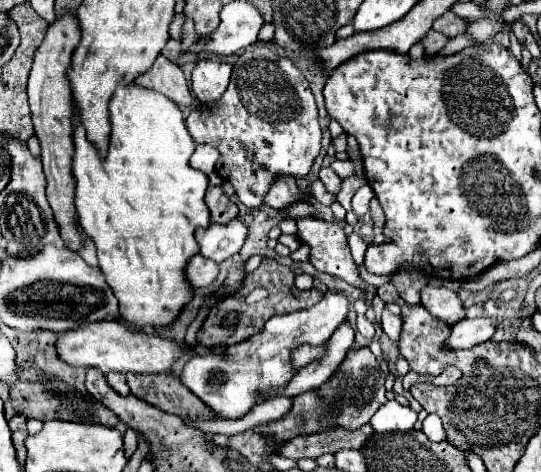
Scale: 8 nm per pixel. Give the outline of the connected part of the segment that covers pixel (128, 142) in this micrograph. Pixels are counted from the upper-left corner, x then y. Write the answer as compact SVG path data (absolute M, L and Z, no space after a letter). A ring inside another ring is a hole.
M123 85L115 91L111 103L109 103L109 111L111 111L111 141L109 141L109 153L105 159L101 159L99 151L85 139L85 131L83 127L75 125L73 131L73 141L75 141L75 157L73 157L73 175L77 179L77 195L75 195L75 205L77 205L77 213L79 213L79 225L83 227L83 231L91 237L91 241L97 245L97 259L99 259L99 269L105 275L105 281L111 285L115 297L119 299L119 315L125 323L135 325L137 329L143 329L147 325L151 327L167 327L171 323L175 323L175 319L181 315L181 311L185 309L185 305L191 301L193 297L193 287L185 277L185 267L189 263L189 259L193 255L199 253L199 245L195 241L195 231L199 227L207 229L211 225L211 215L209 215L209 207L205 203L205 189L207 189L207 175L193 169L189 165L189 157L195 151L195 143L191 141L191 135L185 127L185 119L181 109L171 103L165 95L159 95L157 91L145 91L137 85Z

